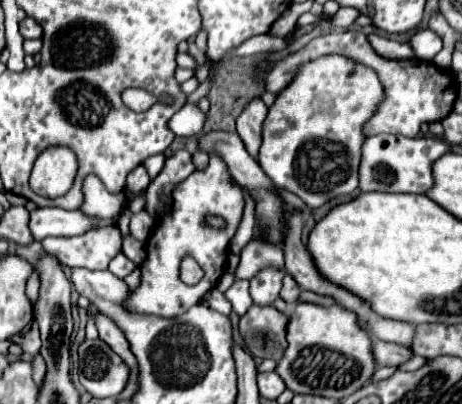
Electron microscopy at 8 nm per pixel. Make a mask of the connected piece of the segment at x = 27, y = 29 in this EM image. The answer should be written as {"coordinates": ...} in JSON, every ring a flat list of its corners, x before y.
{"coordinates":[[25,18,23,22,19,22,19,32,23,34,23,38,41,38,43,34,41,26,33,18]]}

